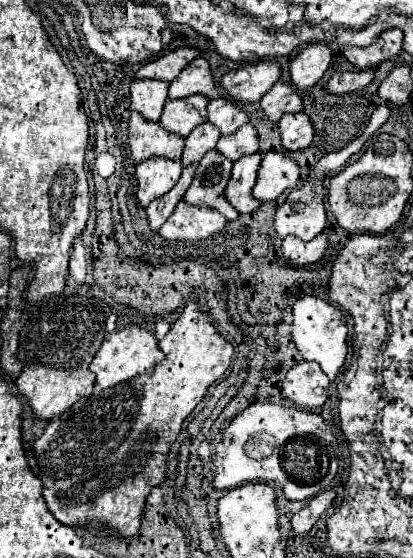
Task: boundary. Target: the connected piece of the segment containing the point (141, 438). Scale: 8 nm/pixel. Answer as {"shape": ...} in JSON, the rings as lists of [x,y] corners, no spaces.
{"shape":[[[197,298],[187,300],[181,316],[159,344],[165,350],[167,360],[159,362],[151,374],[135,376],[135,380],[127,380],[115,388],[91,394],[87,400],[79,400],[79,404],[73,404],[67,412],[53,418],[43,436],[35,442],[43,498],[59,522],[67,526],[87,522],[95,530],[107,528],[123,538],[137,534],[151,488],[167,480],[167,454],[181,432],[183,420],[203,400],[207,388],[225,374],[233,356],[233,346],[215,330]]]}

